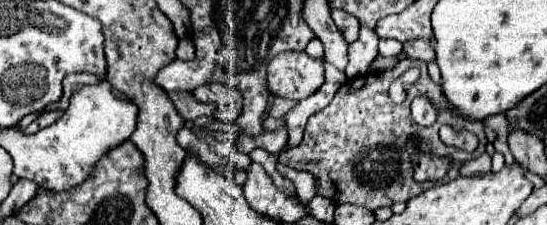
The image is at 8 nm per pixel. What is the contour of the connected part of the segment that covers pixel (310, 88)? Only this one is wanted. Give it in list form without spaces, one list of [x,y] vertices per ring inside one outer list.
[[[280,52],[268,66],[268,88],[274,96],[302,100],[324,84],[324,58],[312,58],[306,52]]]

